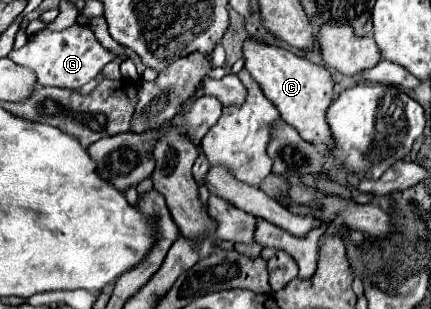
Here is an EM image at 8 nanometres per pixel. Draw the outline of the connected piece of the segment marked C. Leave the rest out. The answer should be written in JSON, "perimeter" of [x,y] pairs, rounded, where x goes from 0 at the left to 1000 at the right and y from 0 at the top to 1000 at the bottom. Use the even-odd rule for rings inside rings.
{"perimeter":[[[589,117],[566,129],[561,188],[566,188],[566,220],[580,233],[580,246],[603,278],[613,311],[645,350],[664,401],[682,408],[691,434],[724,466],[742,460],[770,472],[766,414],[756,401],[756,350],[770,330],[775,259],[752,214],[724,207],[710,188],[696,188],[664,155],[617,142],[608,129],[594,129]]]}

